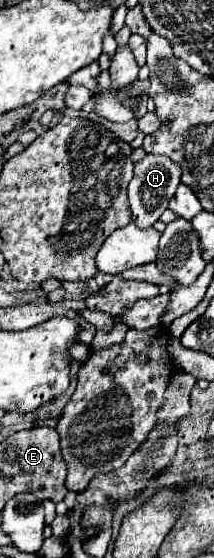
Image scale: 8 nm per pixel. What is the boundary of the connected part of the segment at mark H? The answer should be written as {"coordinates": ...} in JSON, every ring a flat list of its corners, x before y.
{"coordinates":[[146,154,140,162,136,162,134,178,128,184,128,200,130,200,130,206,132,206,132,214,134,214,136,226,148,228,154,222,158,222,162,212,168,208,168,200,174,196,174,192,176,192,176,188,180,184,180,174,182,174,180,166,174,164,166,156]]}

